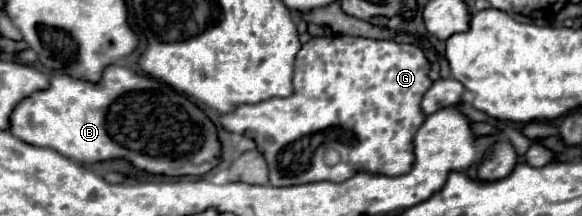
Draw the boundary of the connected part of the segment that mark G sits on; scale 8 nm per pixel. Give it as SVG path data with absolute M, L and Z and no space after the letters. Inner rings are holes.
M341 34L313 36L295 60L295 94L253 106L239 106L235 112L221 116L221 124L229 132L239 132L255 140L259 152L265 156L273 186L297 186L321 180L341 182L355 176L361 166L369 166L369 172L399 176L401 172L409 172L409 164L413 164L413 132L425 122L421 98L433 84L429 70L431 62L417 44ZM329 150L337 152L337 164L327 164Z

